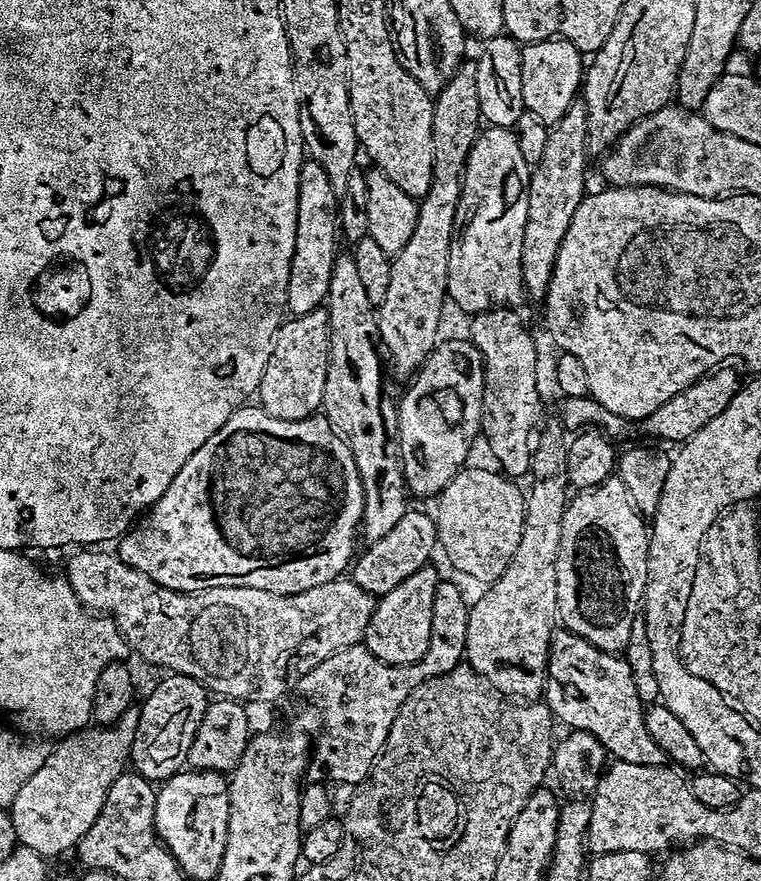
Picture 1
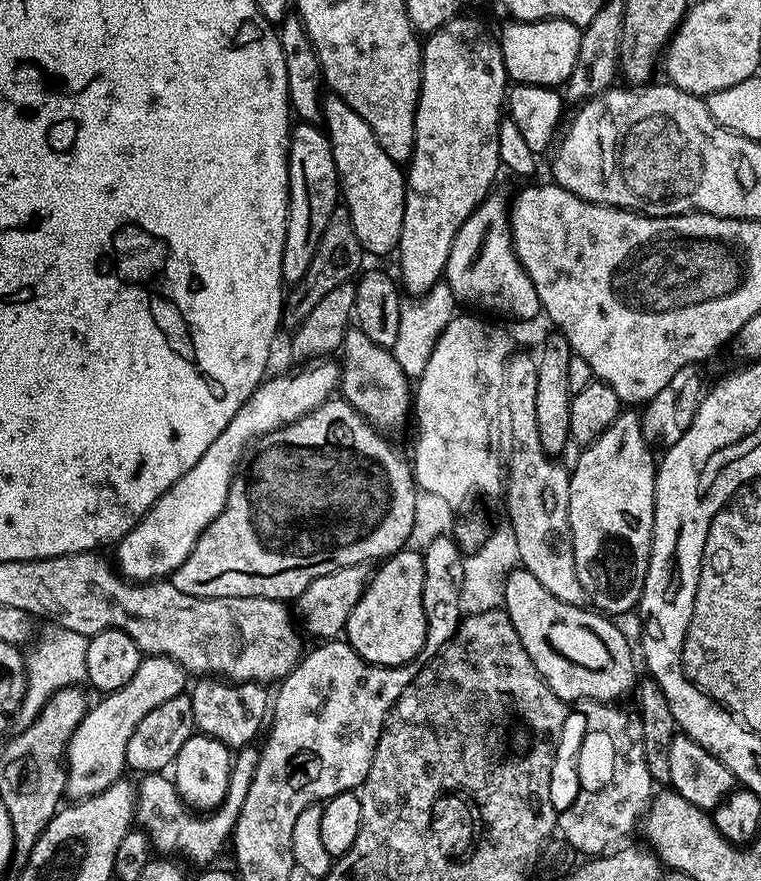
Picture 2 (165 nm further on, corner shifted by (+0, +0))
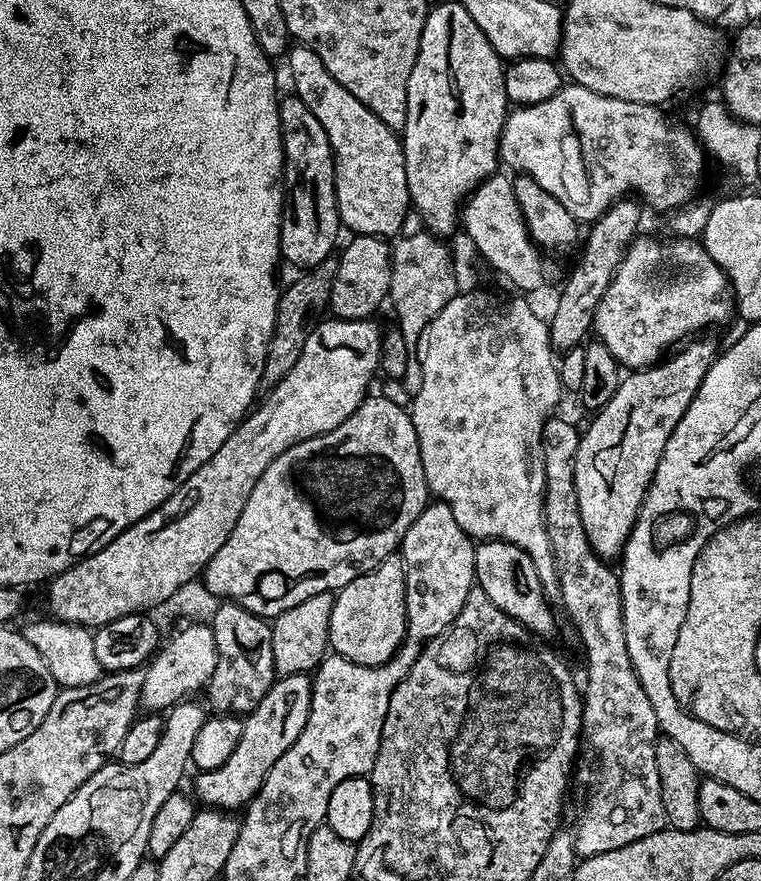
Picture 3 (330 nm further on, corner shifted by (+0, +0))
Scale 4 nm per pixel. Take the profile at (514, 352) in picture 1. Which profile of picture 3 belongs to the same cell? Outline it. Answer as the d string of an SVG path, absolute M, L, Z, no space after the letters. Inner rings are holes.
M560 420L553 426L544 429L544 521L550 534L550 546L554 550L554 566L558 570L558 582L560 583L559 601L564 602L564 608L568 611L568 616L572 619L572 624L576 627L576 632L580 635L580 640L584 643L584 656L588 659L588 689L583 689L582 703L584 705L584 718L582 721L582 732L590 743L596 747L596 756L600 759L600 781L596 784L596 797L592 800L592 805L588 808L588 813L580 820L580 825L574 828L572 845L576 847L577 857L585 858L594 855L606 854L607 851L618 850L628 843L637 842L640 838L654 834L665 827L666 821L662 810L662 790L658 786L658 766L654 766L654 746L658 739L658 725L654 706L650 706L650 698L646 698L646 690L642 690L642 682L630 662L630 650L626 650L626 630L624 629L624 611L622 610L622 598L620 597L620 577L614 571L611 563L605 562L596 555L586 538L586 530L582 526L582 514L578 510L578 494L574 486L574 458L580 445L581 433L576 432L576 428L568 420Z

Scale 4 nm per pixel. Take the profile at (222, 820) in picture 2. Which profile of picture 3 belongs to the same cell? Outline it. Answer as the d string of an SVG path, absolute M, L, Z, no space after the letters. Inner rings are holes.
M307 672L281 676L270 686L266 698L258 702L258 706L247 713L244 720L242 738L238 738L238 746L234 746L234 754L222 762L217 768L206 768L197 771L196 781L191 791L201 805L212 810L243 809L260 792L262 782L266 782L266 774L270 774L270 766L298 742L298 734L302 734L302 726L306 726L306 718L310 718L310 698L312 697L312 677Z

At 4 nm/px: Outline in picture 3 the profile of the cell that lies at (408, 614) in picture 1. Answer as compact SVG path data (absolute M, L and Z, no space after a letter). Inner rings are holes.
M399 555L387 556L374 570L363 572L354 582L335 593L330 622L328 623L328 642L331 651L344 656L355 664L378 667L384 664L404 643L410 627L410 589L404 581L404 561Z

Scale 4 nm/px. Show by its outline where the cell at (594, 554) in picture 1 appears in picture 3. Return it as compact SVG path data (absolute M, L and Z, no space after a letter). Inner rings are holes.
M704 338L689 339L684 346L688 348L676 350L681 352L673 351L650 368L629 371L621 379L614 398L610 398L610 402L606 402L606 406L593 415L596 417L589 422L588 429L583 429L574 458L574 486L586 538L596 555L605 562L615 561L623 553L640 508L644 505L644 496L652 485L662 450L666 450L670 434L678 426L682 414L686 414L694 394L702 386L710 366L717 358L718 347L716 348L715 342L700 339Z

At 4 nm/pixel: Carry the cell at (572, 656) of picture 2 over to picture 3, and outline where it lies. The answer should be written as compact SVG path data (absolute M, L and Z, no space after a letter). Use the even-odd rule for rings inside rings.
M481 540L476 544L475 583L498 606L498 610L523 624L529 632L540 638L548 635L556 628L556 616L552 613L550 597L544 593L542 582L538 582L538 574L534 574L534 562L526 558L518 546L501 540Z

